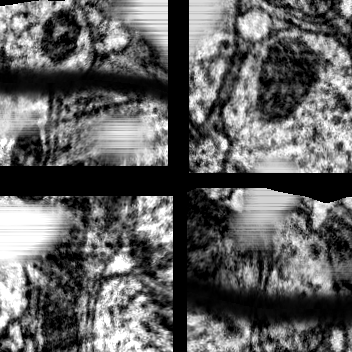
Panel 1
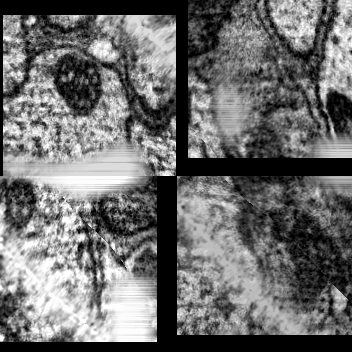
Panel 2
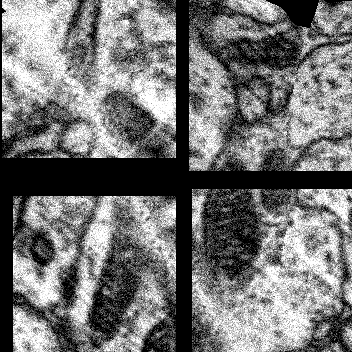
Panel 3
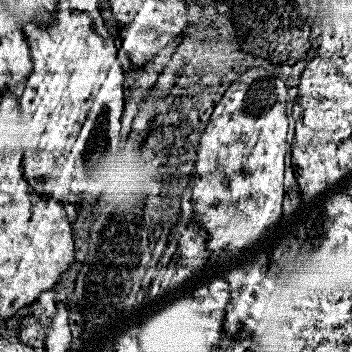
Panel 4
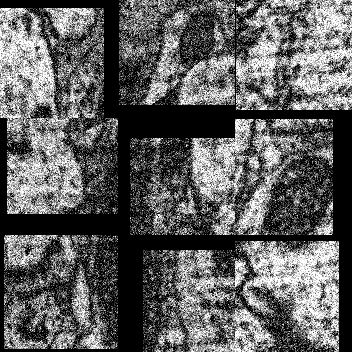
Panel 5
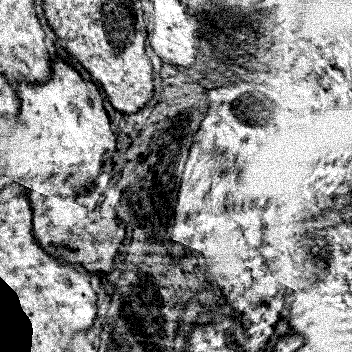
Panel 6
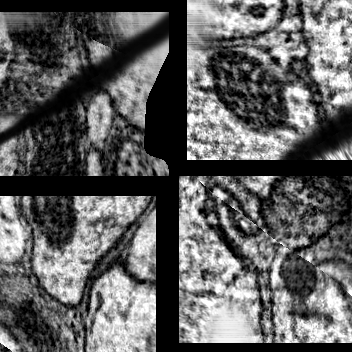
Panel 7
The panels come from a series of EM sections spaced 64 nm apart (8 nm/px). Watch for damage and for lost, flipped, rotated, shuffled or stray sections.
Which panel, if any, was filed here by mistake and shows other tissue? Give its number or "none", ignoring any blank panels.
3

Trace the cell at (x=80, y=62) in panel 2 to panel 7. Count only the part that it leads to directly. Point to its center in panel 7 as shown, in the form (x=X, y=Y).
(x=226, y=122)

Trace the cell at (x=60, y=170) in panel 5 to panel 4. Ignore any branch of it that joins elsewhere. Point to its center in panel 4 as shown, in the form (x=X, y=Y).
(x=23, y=239)

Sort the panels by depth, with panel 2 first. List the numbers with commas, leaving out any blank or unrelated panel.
2, 4, 1, 5, 6, 7

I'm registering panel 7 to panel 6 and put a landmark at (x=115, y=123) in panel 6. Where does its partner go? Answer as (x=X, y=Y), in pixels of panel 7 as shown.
(x=82, y=306)

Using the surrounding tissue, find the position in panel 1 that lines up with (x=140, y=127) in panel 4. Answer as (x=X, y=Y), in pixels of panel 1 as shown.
(x=70, y=99)

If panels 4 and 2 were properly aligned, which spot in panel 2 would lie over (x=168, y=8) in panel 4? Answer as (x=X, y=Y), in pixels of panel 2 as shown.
(x=277, y=7)

